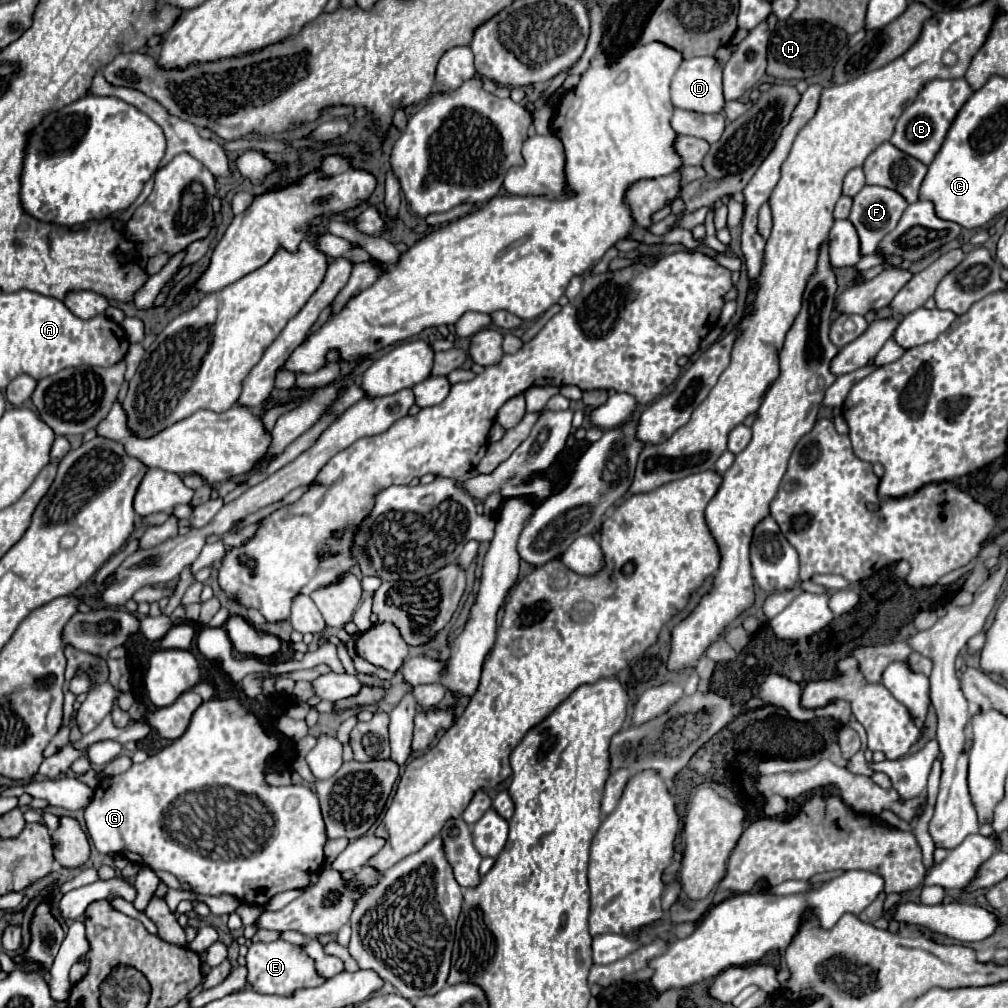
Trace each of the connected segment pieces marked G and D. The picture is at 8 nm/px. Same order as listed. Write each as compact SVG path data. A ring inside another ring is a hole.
M212 699L204 701L192 715L192 721L186 729L186 733L158 751L156 755L150 755L144 763L134 763L126 773L116 777L104 777L100 785L94 791L94 797L90 805L84 809L84 821L88 835L94 843L94 847L100 853L120 853L122 857L128 857L130 861L138 865L146 865L152 869L170 871L178 877L178 881L186 887L190 887L196 893L202 895L232 895L242 903L250 905L266 905L274 895L288 891L288 889L306 889L310 885L310 877L318 873L324 865L324 845L328 841L326 827L320 815L320 805L316 793L312 793L308 787L302 785L290 785L290 787L270 787L264 781L264 765L266 765L266 741L280 741L274 733L266 733L260 719L252 713L248 713L238 699Z
M692 57L682 61L670 87L674 107L696 113L722 111L722 67L714 57Z

